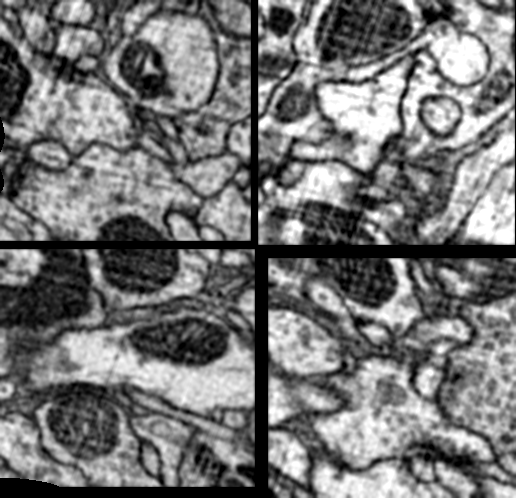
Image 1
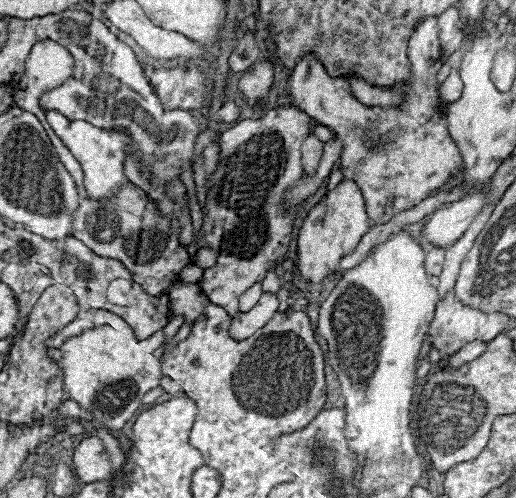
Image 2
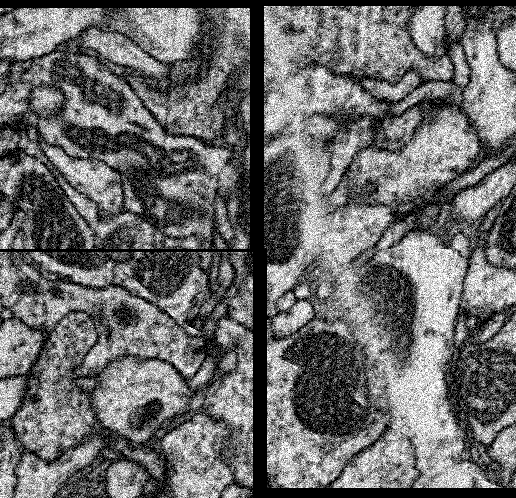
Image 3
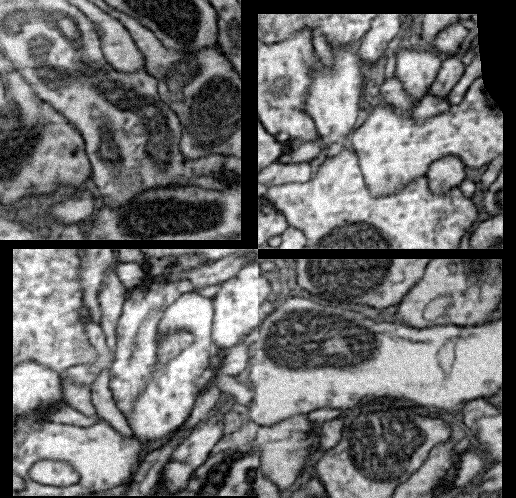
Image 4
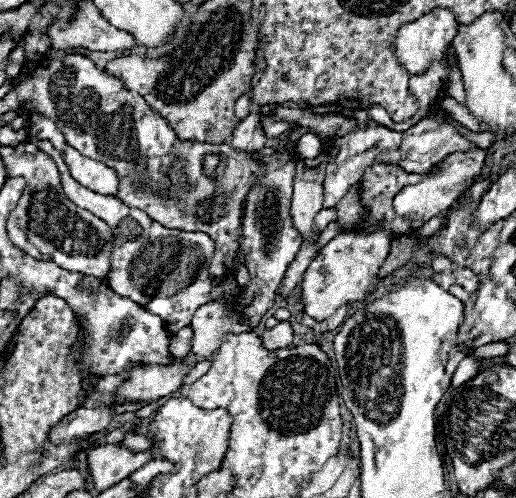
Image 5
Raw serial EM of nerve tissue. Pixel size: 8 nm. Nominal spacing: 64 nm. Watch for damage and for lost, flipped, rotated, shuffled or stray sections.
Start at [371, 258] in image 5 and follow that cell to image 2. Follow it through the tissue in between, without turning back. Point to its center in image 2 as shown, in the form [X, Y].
[334, 227]

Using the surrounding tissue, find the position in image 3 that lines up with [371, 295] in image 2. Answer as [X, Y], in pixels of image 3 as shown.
[399, 271]

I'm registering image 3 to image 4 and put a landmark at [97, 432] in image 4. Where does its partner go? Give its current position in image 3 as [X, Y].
[473, 86]

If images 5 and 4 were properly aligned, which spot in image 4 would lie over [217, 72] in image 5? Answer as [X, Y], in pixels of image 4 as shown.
[22, 170]

